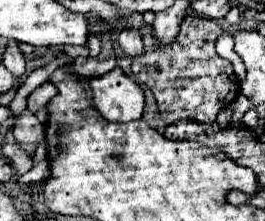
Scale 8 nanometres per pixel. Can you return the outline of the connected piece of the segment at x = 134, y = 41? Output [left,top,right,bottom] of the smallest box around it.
[118,26,144,58]

